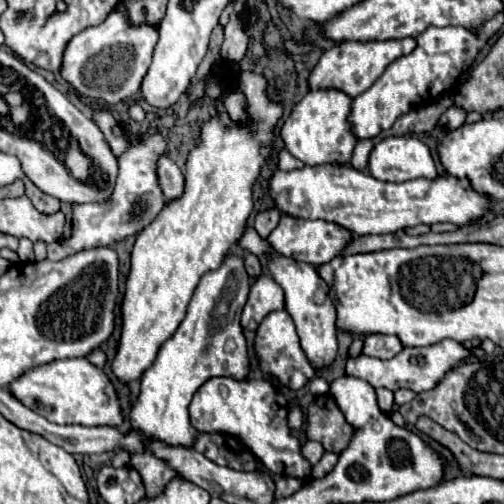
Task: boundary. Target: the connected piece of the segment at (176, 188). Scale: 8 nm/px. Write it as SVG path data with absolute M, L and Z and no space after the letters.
M161 156L157 174L159 174L159 186L165 194L165 200L177 200L183 194L185 178L181 170L175 166L175 162L171 162L167 156Z

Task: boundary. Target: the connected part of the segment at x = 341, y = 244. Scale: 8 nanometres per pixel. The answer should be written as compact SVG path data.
M281 216L281 222L269 234L267 244L271 244L271 248L275 248L275 252L279 252L281 256L289 256L293 260L301 260L301 262L319 266L339 256L349 240L351 240L351 232L337 224L329 224L323 220L301 220L301 218Z

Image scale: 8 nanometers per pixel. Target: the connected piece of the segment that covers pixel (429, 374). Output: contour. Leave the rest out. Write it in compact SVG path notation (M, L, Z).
M441 340L439 344L431 344L431 346L423 346L423 348L405 348L403 352L399 352L397 356L393 356L389 360L359 354L357 358L347 360L347 374L367 380L373 388L383 386L393 392L399 388L409 388L413 392L425 392L425 390L431 390L445 376L447 370L451 370L457 362L465 360L469 354L471 352L467 348L463 348L459 342Z

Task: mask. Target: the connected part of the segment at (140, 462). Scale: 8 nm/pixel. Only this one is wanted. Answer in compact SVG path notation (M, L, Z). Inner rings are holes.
M151 450L133 452L131 466L139 472L139 476L143 480L145 498L159 496L171 480L181 478L181 474L175 472L175 468L167 468L167 464L163 464L163 460L159 460L157 456L151 456Z

